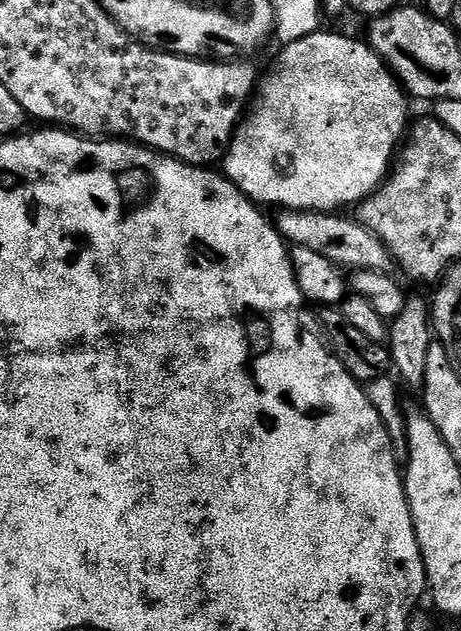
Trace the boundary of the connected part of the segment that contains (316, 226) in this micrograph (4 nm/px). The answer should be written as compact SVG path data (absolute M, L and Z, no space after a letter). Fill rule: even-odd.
M284 208L274 217L276 230L291 246L306 246L308 250L317 250L317 254L325 254L335 264L345 270L377 270L390 273L393 268L391 251L368 230L360 220L347 217L347 214L334 212L302 212L292 208Z

